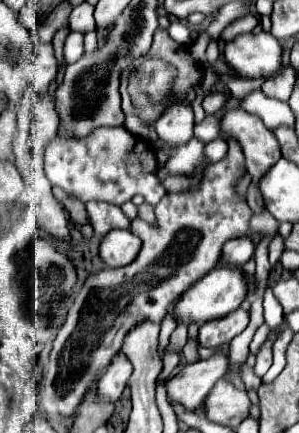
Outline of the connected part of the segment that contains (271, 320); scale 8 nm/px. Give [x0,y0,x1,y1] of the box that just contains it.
[263,284,283,328]

